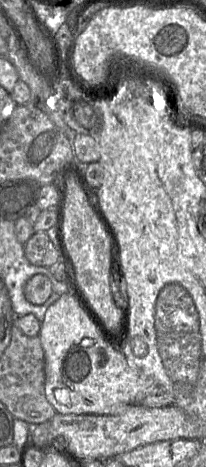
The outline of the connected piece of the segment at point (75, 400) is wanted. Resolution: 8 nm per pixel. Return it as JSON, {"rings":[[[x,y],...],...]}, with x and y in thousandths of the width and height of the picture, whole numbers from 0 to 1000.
{"rings":[[[335,627],[306,630],[267,649],[257,649],[228,662],[214,683],[199,692],[199,704],[189,724],[214,752],[218,762],[218,846],[233,861],[257,869],[277,884],[291,887],[451,887],[451,889],[534,889],[568,887],[607,878],[626,867],[670,867],[728,839],[738,839],[757,827],[772,827],[757,816],[670,790],[641,786],[597,754],[558,749],[534,741],[495,722],[476,702],[432,683],[413,668],[393,662],[364,638]]]}

